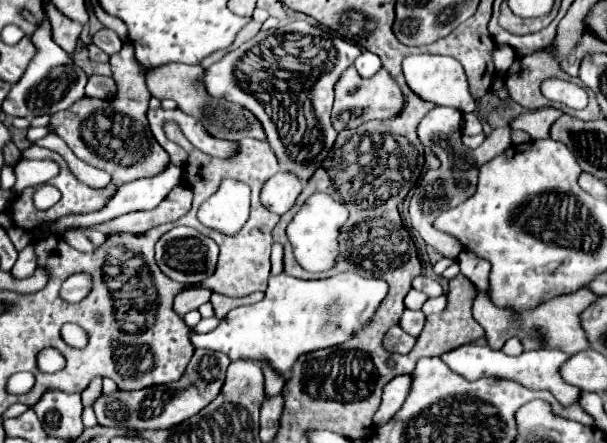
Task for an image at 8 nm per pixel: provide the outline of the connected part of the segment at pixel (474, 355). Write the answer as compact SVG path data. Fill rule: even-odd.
M464 344L464 346L454 348L450 352L444 352L440 356L440 360L444 360L444 364L448 364L450 370L466 376L468 380L476 380L476 378L484 378L484 376L496 376L496 378L516 380L516 382L520 382L528 388L534 388L534 390L548 388L560 400L560 404L568 406L572 402L576 402L576 398L580 396L580 388L570 386L560 378L558 368L566 358L568 358L568 354L564 354L560 350L548 350L548 348L522 352L520 356L506 356L504 352L498 352L498 350L492 350L490 346L480 346L480 344Z

